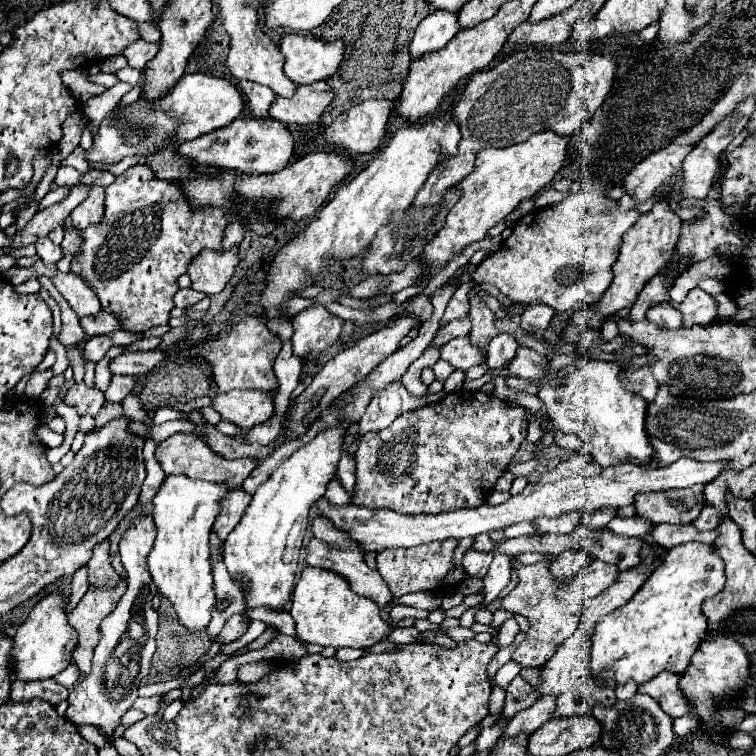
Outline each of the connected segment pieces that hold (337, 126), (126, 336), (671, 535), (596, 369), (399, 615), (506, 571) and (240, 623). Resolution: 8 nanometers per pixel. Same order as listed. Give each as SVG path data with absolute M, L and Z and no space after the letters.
M390 100L360 102L326 128L326 140L350 154L370 154L384 138L390 110Z
M124 330L108 332L108 336L114 340L114 346L122 346L122 344L130 344L130 342L136 342L138 340L136 334L130 334L130 332L124 332Z
M652 524L650 536L654 538L656 544L660 544L662 548L670 550L672 546L678 544L686 544L686 542L704 542L704 544L712 544L716 534L710 532L698 532L692 524L686 526L672 526L672 524Z
M582 356L543 382L537 396L558 430L582 438L584 447L580 454L590 454L600 466L618 466L630 460L650 464L656 450L646 432L648 402L638 394L624 390L618 372L620 366L616 366L616 362L590 360Z
M399 604L391 610L390 617L394 620L400 620L404 618L427 619L428 614L419 614L419 612L420 610L416 608L408 608Z
M494 553L494 562L490 564L488 574L484 576L484 600L485 604L490 600L496 600L500 596L500 592L510 584L510 576L512 576L512 566L510 566L510 558L508 556L500 556Z
M236 614L236 616L232 616L230 620L226 620L222 632L220 632L212 642L216 642L216 644L232 642L232 640L238 640L244 632L246 632L246 622L244 622L244 618L242 618L240 614Z

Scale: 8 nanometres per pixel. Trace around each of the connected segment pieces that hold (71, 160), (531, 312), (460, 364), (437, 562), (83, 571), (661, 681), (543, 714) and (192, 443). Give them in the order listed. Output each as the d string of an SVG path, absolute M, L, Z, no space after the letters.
M77 147L64 161L64 164L85 174L90 170L90 164L87 161L86 151L82 147Z
M530 304L524 312L524 332L538 334L544 332L554 316L554 310L546 304Z
M464 336L464 338L454 338L454 340L446 342L440 348L440 358L450 362L454 368L466 372L468 368L480 364L484 356L480 356L480 352L470 344L470 338Z
M444 540L436 544L424 544L418 548L408 548L408 550L390 550L390 552L380 552L376 562L378 562L378 572L386 580L390 592L394 598L400 598L410 592L418 590L438 590L444 586L442 578L446 572L452 568L452 554L454 554L454 540Z
M82 566L80 570L74 572L72 578L72 594L70 594L70 606L76 606L80 602L80 598L86 594L88 590L88 568Z
M660 672L650 682L640 684L638 692L654 698L670 718L678 718L678 716L692 712L692 706L688 704L688 700L684 698L684 694L678 688L678 680L680 680L678 674Z
M540 698L536 700L528 710L516 714L508 726L504 728L504 734L500 736L502 738L510 738L510 736L516 736L520 732L526 732L526 734L532 734L534 730L538 730L544 722L548 722L552 718L552 712L554 712L554 698Z
M174 434L174 436L166 438L164 442L160 442L156 446L156 458L166 474L184 472L190 478L200 478L200 480L208 480L208 482L224 482L228 488L240 488L242 482L246 480L246 476L256 466L256 462L252 462L252 458L240 458L240 460L220 458L216 452L212 452L208 448L206 442L202 442L200 438L196 438L192 434Z

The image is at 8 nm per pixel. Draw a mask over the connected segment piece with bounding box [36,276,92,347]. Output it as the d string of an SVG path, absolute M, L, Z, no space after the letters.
M38 276L36 278L44 290L48 290L48 294L58 302L61 309L61 318L62 318L62 332L60 334L60 341L64 344L65 347L77 345L80 342L88 342L90 336L88 336L83 328L79 324L79 318L75 312L70 308L68 302L63 298L63 296L56 290L56 286L52 284L50 278L46 276Z

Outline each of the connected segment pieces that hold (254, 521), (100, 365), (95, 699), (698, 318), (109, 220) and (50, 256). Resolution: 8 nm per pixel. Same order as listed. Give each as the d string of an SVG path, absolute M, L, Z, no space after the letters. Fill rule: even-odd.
M346 426L320 432L312 442L298 448L286 462L282 462L254 492L240 524L226 538L222 556L230 576L244 592L246 612L242 616L246 620L250 620L248 610L266 606L272 612L282 612L282 606L292 600L300 548L308 528L308 510L320 496L324 496L326 484L336 474L344 432ZM244 582L248 582L246 588L242 586Z
M103 358L97 363L95 368L95 387L104 392L109 386L112 373L110 372L109 365L111 359Z
M138 518L120 540L120 558L128 574L128 588L114 612L104 618L100 630L102 638L94 648L92 672L70 692L66 718L74 724L98 726L106 736L120 724L122 714L138 698L138 686L144 676L148 676L150 660L156 650L156 628L158 614L152 608L152 598L158 594L156 584L146 566L146 556L152 550L156 538L156 528L152 518Z
M694 288L680 304L680 312L684 316L686 328L696 324L710 324L718 318L718 302L712 294L704 292L702 288Z
M134 164L106 188L106 216L102 224L88 226L86 230L82 230L84 246L82 254L78 254L72 262L72 272L80 274L88 282L88 286L100 298L102 306L120 318L124 330L144 332L152 326L168 324L170 310L174 308L172 298L178 290L176 278L186 274L188 262L202 248L222 248L222 234L230 220L232 218L218 208L192 210L182 196L178 184L158 180L148 166Z
M48 236L46 238L40 238L40 242L36 242L36 250L38 250L38 256L46 264L56 264L62 258L62 248L56 246Z

